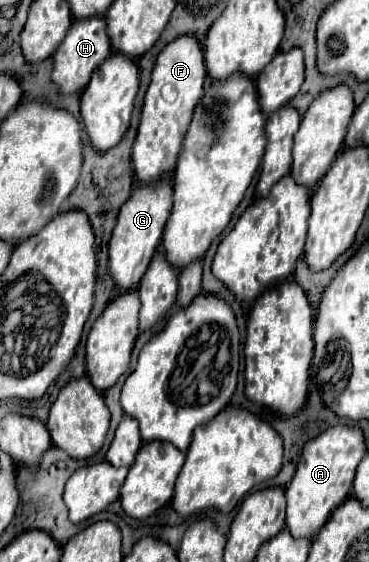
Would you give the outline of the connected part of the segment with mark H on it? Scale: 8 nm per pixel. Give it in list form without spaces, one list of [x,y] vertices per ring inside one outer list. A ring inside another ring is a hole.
[[[102,16],[82,18],[74,20],[68,36],[60,44],[60,48],[54,54],[54,70],[52,70],[52,82],[58,86],[58,92],[62,96],[80,92],[90,82],[92,72],[110,56],[110,40],[106,34],[106,22]]]

